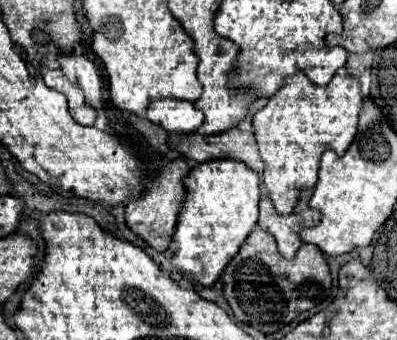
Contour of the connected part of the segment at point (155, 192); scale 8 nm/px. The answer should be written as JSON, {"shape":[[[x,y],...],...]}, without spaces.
{"shape":[[[175,159],[171,161],[161,175],[153,181],[153,187],[149,191],[145,191],[143,197],[139,199],[131,199],[125,207],[125,221],[127,227],[141,237],[151,249],[165,253],[169,249],[169,243],[173,239],[175,233],[175,225],[177,225],[177,215],[185,197],[185,189],[183,189],[183,177],[187,175],[187,171],[191,169],[191,165],[185,159]]]}

